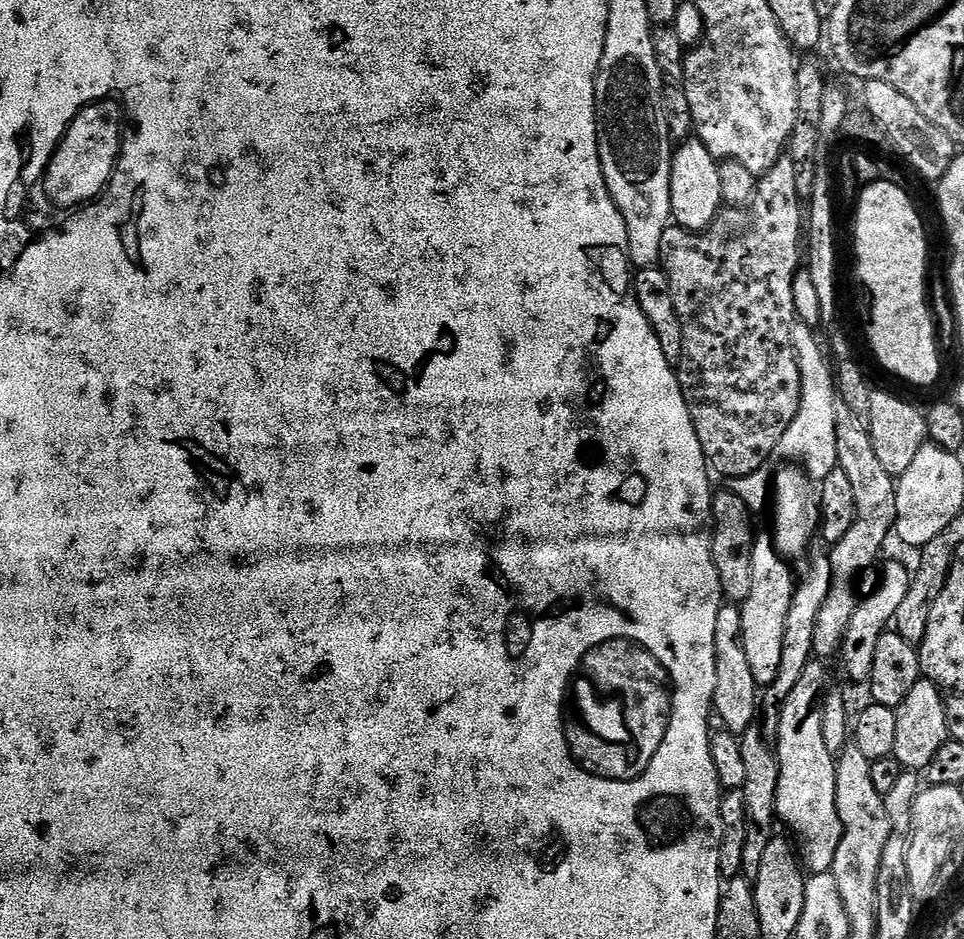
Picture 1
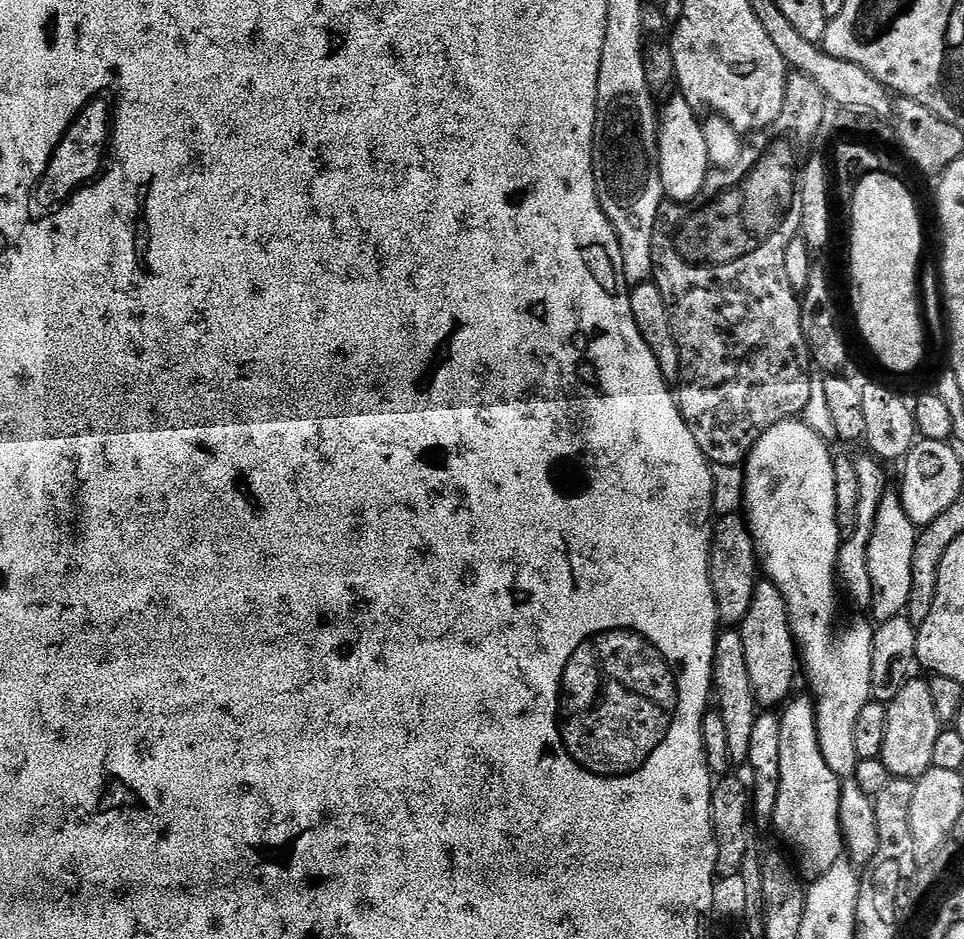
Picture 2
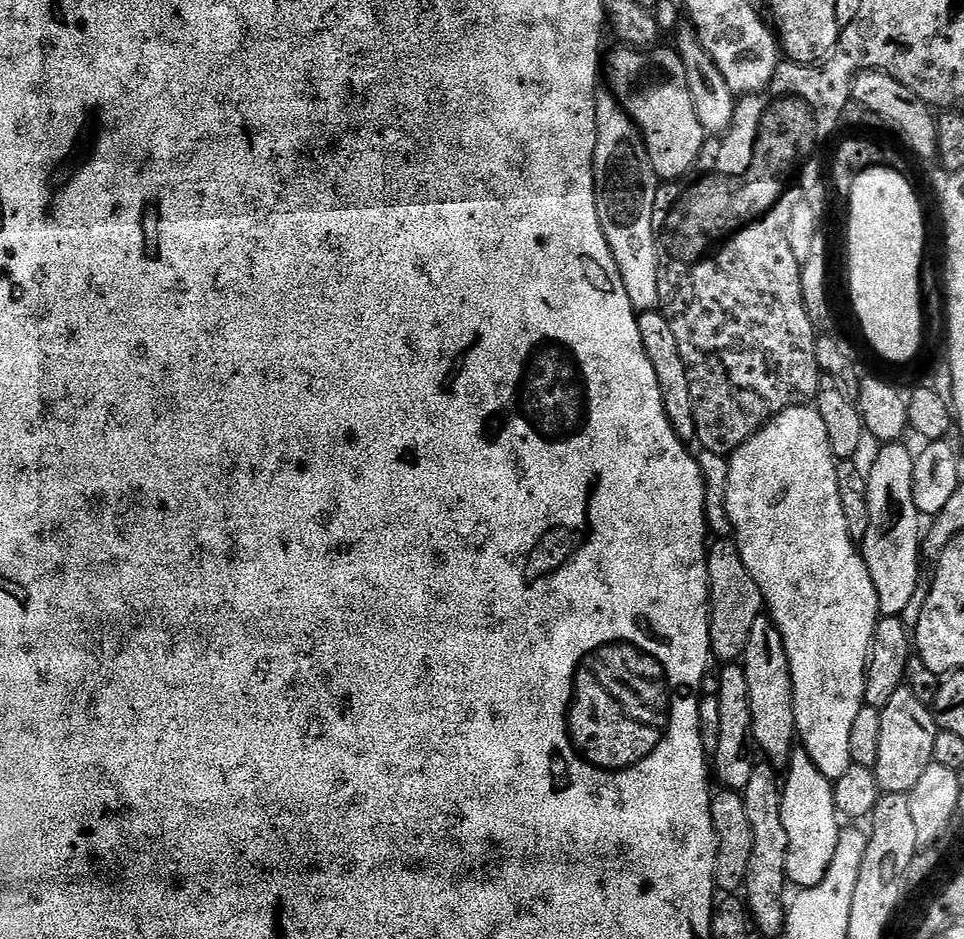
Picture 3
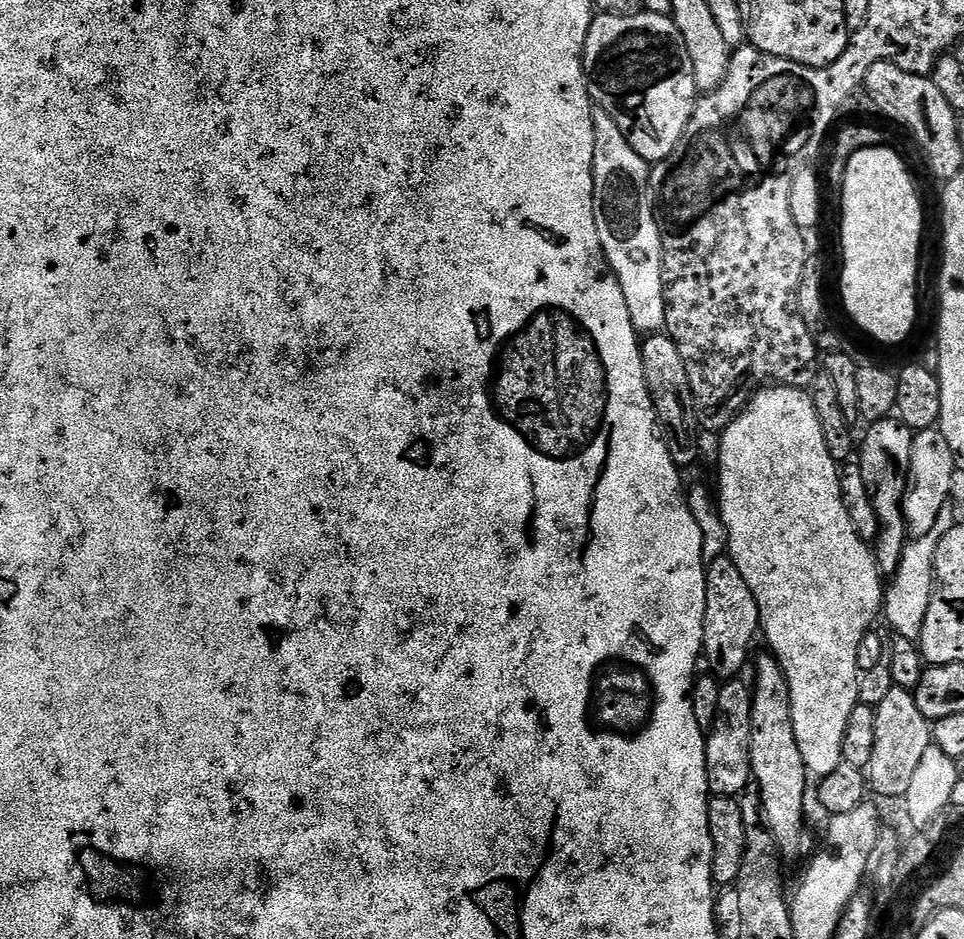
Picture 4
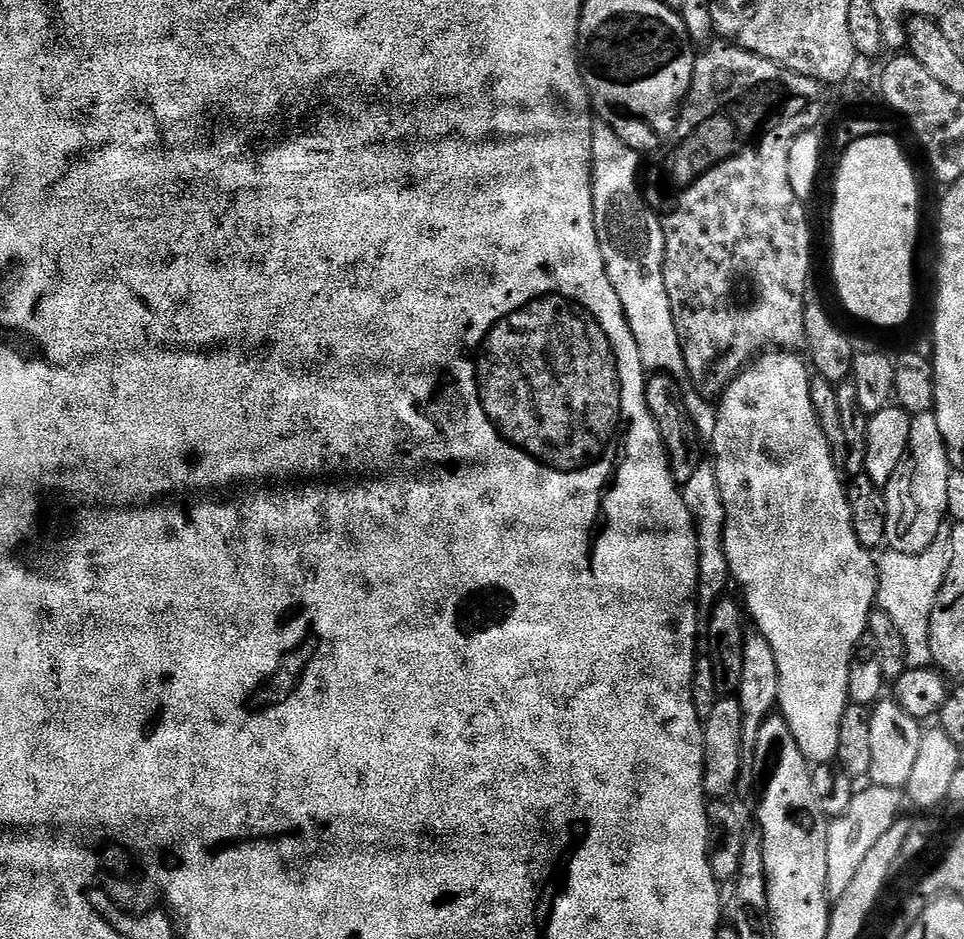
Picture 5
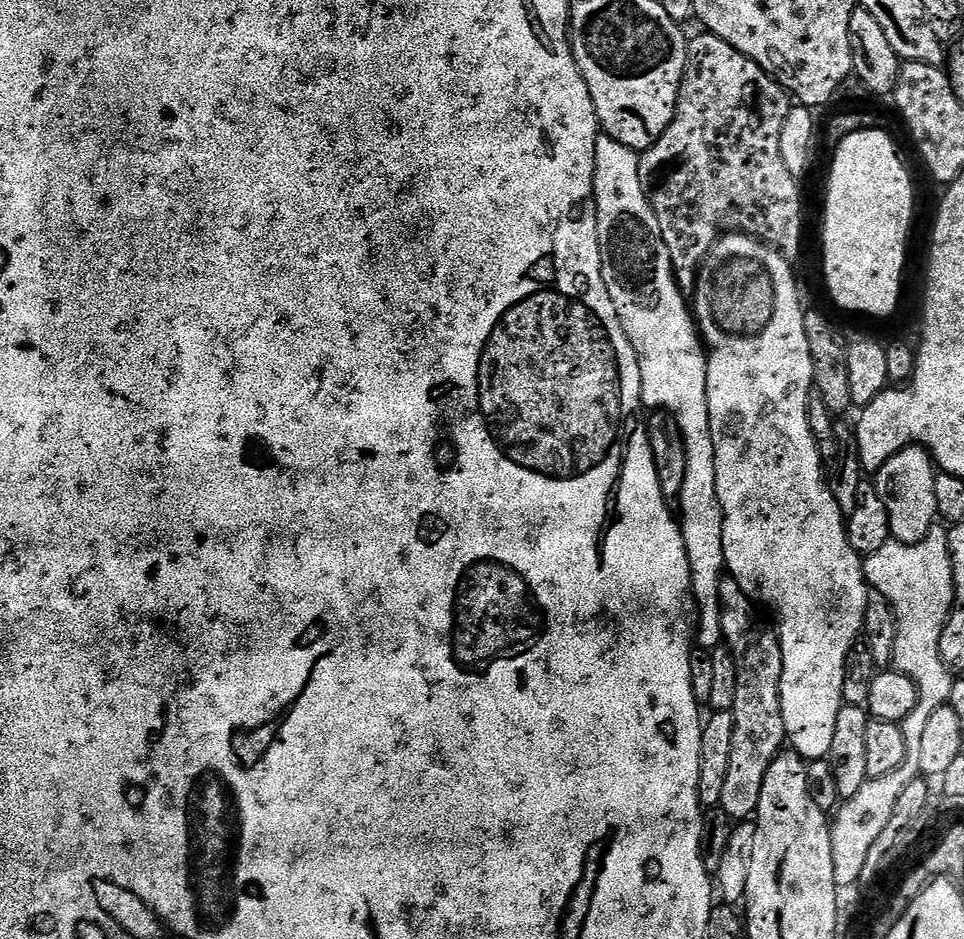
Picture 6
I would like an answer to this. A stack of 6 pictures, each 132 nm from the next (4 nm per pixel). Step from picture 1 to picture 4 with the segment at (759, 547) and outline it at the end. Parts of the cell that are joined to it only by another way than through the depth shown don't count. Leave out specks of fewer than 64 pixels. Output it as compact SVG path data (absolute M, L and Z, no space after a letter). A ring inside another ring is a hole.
M771 654L756 660L756 684L752 693L752 780L760 790L764 819L776 835L776 843L785 857L796 856L804 844L804 795L808 792L810 773L802 762L790 706L786 674Z

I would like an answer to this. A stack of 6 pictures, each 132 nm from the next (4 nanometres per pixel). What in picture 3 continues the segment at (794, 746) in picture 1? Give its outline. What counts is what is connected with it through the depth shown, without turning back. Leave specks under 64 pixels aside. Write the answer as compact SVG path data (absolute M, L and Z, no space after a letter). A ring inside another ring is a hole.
M793 751L786 771L788 777L783 777L780 798L782 826L786 826L788 839L784 875L789 885L797 884L795 887L803 890L818 886L826 878L834 850L838 850L842 817L836 810L836 789L829 773L820 770L807 751Z

